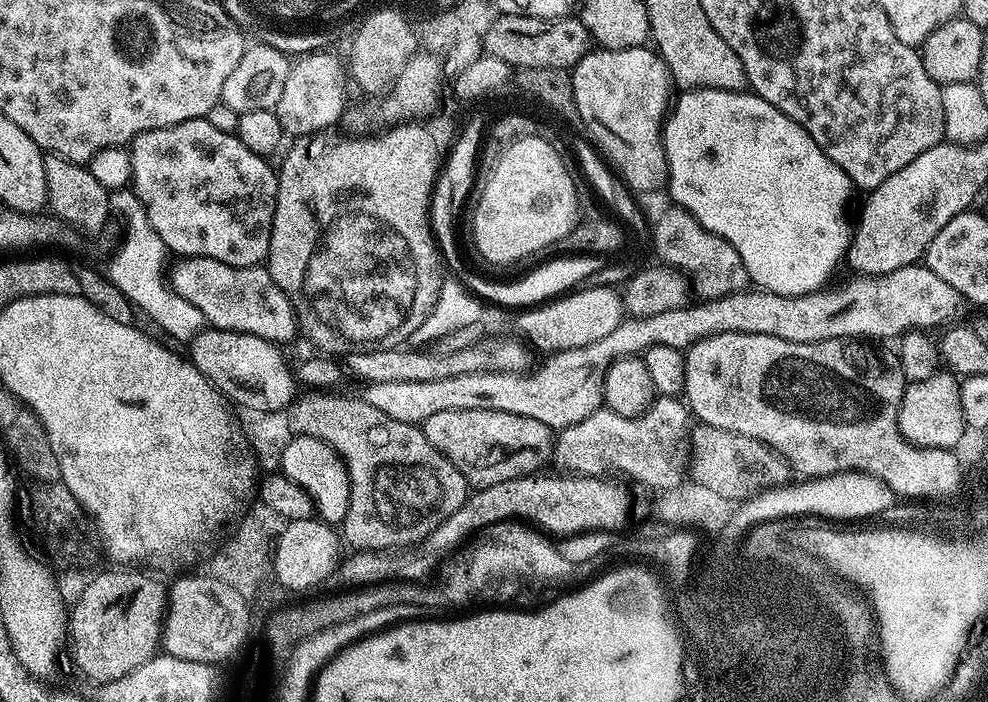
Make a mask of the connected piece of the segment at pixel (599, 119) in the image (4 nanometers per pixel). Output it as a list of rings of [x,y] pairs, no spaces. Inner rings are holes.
[[[645,46],[642,48],[627,48],[626,50],[610,50],[609,48],[597,47],[595,50],[590,50],[584,57],[578,61],[576,67],[571,69],[572,85],[574,86],[574,102],[578,106],[578,114],[580,115],[579,123],[584,124],[584,128],[588,131],[587,139],[602,153],[604,160],[618,173],[621,181],[633,193],[640,192],[656,192],[665,187],[668,180],[668,163],[666,162],[666,154],[664,153],[664,133],[662,131],[665,119],[670,111],[670,101],[674,96],[674,85],[672,76],[668,73],[668,67],[659,52],[651,47]]]

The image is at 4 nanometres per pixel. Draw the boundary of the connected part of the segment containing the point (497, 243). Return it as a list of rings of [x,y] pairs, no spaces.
[[[538,135],[524,137],[520,141],[513,141],[512,145],[501,152],[490,168],[488,180],[483,181],[484,189],[481,200],[475,204],[472,211],[472,239],[471,243],[478,249],[485,265],[513,264],[518,258],[536,256],[543,248],[551,249],[570,230],[574,230],[582,208],[576,205],[576,184],[560,157],[561,149],[544,141]]]

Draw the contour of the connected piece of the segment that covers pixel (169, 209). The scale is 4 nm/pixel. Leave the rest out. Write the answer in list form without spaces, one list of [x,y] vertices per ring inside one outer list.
[[[207,118],[178,122],[158,130],[143,132],[130,145],[131,187],[150,218],[150,226],[162,238],[169,253],[180,258],[201,256],[226,262],[226,266],[254,268],[263,265],[270,250],[272,219],[276,209],[278,172],[254,150],[246,150],[239,136],[222,134]]]

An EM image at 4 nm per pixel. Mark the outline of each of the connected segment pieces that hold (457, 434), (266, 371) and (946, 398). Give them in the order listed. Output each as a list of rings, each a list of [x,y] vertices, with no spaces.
[[[442,410],[439,414],[430,414],[422,425],[430,446],[434,446],[476,488],[494,486],[498,482],[510,482],[519,476],[531,476],[554,452],[554,432],[534,418],[522,414],[506,414],[502,410]]]
[[[208,326],[191,341],[190,348],[191,363],[233,405],[283,412],[291,408],[293,400],[297,399],[298,381],[293,369],[290,364],[288,368],[286,361],[280,360],[281,349],[271,340],[263,340],[254,334]]]
[[[937,370],[926,380],[909,383],[898,410],[898,426],[904,439],[915,448],[955,449],[966,433],[960,402],[960,380],[947,370]]]

